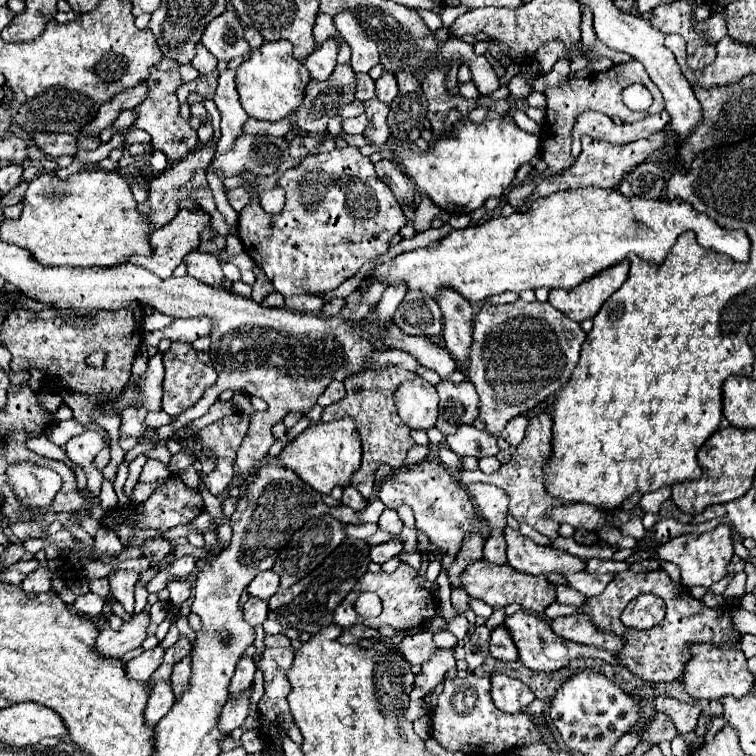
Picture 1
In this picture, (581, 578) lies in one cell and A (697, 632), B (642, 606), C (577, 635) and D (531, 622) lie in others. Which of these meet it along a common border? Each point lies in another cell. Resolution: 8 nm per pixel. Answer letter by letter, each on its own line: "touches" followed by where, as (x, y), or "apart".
A: touches (603, 590)
B: apart
C: apart
D: apart

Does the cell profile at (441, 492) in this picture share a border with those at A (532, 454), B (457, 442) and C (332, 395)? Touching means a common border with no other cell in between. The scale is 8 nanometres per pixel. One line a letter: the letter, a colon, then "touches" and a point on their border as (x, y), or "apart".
A: touches (461, 480)
B: apart
C: apart

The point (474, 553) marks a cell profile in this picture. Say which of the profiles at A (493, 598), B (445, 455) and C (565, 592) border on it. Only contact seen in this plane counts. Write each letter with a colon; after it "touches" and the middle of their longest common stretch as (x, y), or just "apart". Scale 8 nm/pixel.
A: touches (465, 568)
B: apart
C: apart

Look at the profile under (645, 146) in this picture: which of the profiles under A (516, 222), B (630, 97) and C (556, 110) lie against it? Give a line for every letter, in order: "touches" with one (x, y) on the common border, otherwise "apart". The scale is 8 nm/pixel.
A: touches (567, 190)
B: apart
C: touches (546, 177)

